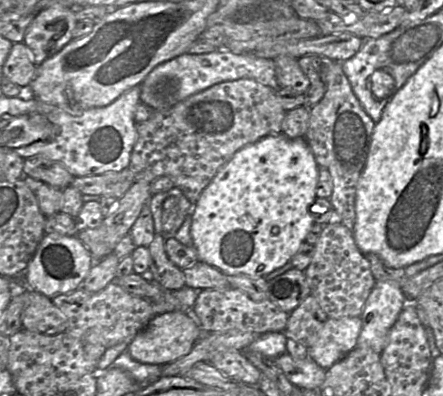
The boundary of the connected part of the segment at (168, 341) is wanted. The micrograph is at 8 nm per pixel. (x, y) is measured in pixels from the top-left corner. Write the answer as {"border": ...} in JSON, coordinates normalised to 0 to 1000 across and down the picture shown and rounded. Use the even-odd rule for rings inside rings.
{"border":[[[388,785],[350,795],[291,866],[284,886],[307,912],[368,922],[424,894],[451,856],[451,828],[418,788]]]}

